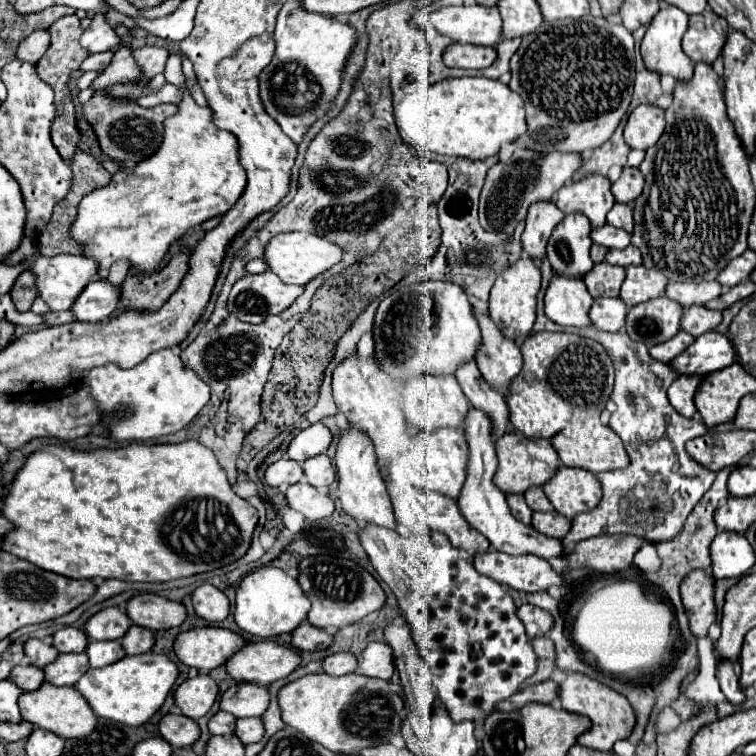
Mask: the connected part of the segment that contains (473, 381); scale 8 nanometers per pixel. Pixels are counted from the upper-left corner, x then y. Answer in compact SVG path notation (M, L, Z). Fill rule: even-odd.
M471 359L467 363L461 363L457 367L457 371L455 371L455 377L457 377L463 393L471 401L471 405L481 409L481 411L485 411L491 417L491 421L493 421L495 435L501 435L505 423L509 421L507 403L505 403L503 395L499 395L495 391L495 387L491 387L483 379L483 375L479 375L475 359Z

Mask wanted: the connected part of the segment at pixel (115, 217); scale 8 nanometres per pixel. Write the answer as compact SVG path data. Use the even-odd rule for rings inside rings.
M171 53L167 61L165 79L173 85L183 89L183 101L179 103L177 115L165 121L165 135L163 143L155 155L135 165L123 165L111 179L107 187L97 187L95 191L87 193L77 207L77 217L71 223L71 239L83 249L85 257L93 257L97 261L97 277L105 279L109 267L125 259L131 263L133 269L141 273L151 273L161 263L169 247L179 241L189 229L201 225L203 221L227 213L247 185L245 169L237 159L237 139L233 133L227 133L211 123L211 111L207 107L199 107L193 97L185 91L185 81L181 73L181 55Z

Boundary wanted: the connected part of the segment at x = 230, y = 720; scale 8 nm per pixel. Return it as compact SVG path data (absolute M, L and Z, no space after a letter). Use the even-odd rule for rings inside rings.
M217 711L217 713L209 719L209 733L211 733L211 735L227 735L227 733L233 733L235 721L237 721L237 717L233 717L231 713L227 713L227 711Z

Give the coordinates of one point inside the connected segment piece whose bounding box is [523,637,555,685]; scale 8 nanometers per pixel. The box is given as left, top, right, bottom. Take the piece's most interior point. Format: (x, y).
(544, 647)

